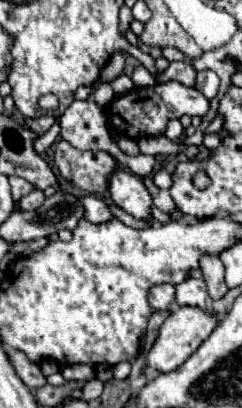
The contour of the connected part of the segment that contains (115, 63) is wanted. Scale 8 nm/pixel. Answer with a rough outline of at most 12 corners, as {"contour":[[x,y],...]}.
{"contour":[[115,53],[103,67],[99,81],[113,81],[123,73],[125,55]]}

